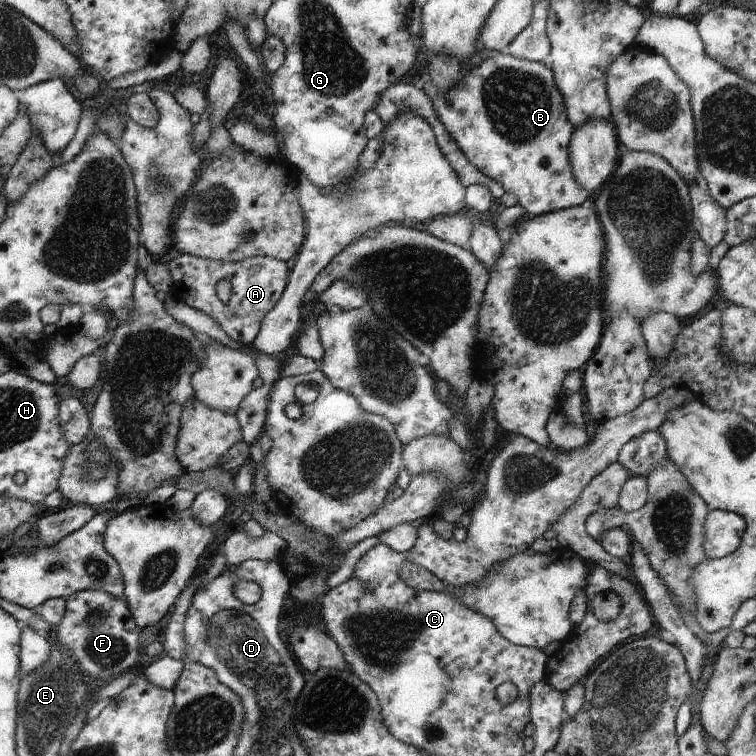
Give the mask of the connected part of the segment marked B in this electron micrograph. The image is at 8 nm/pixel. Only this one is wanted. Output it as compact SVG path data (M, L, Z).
M499 54L491 58L486 58L480 65L472 68L470 72L459 80L459 83L456 86L449 90L448 94L441 93L439 88L436 88L432 82L425 83L422 90L432 99L432 104L436 114L438 115L439 121L444 125L448 134L450 134L450 136L456 141L456 144L460 147L464 156L466 156L466 158L485 177L501 184L504 187L505 192L516 194L516 196L518 196L520 206L525 209L530 216L535 217L539 214L587 204L592 199L592 194L590 194L586 189L583 189L582 186L578 184L576 177L573 175L569 161L569 142L575 126L571 124L567 117L564 96L558 90L558 87L554 82L553 72L544 63L541 63L540 61L519 59L508 54Z

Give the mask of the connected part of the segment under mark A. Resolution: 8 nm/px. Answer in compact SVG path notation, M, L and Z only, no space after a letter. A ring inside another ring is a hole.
M172 253L164 262L164 266L170 271L173 278L171 293L176 298L182 299L188 306L210 315L214 322L221 326L221 329L234 342L250 348L256 336L258 336L262 319L272 310L283 295L287 285L287 267L284 261L272 257L250 257L243 261L213 261L206 257L197 257L190 253ZM226 282L230 286L228 294L231 299L228 302L220 301L218 296L218 284Z

